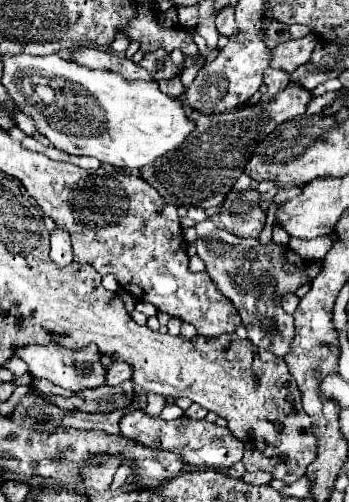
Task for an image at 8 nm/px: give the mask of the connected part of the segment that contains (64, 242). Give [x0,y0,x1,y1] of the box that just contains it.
[50,230,72,266]

